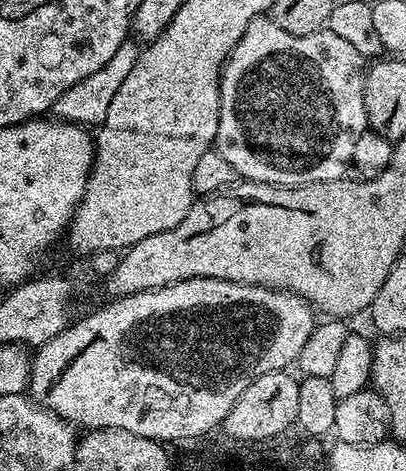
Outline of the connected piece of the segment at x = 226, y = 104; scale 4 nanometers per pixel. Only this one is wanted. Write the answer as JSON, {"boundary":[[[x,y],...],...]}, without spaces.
{"boundary":[[[268,16],[256,17],[243,31],[243,39],[239,39],[237,46],[229,53],[225,67],[221,70],[221,106],[219,107],[219,127],[215,148],[227,163],[231,163],[234,174],[247,181],[258,181],[268,185],[310,185],[320,181],[339,181],[350,172],[353,156],[355,155],[355,142],[359,135],[367,132],[365,124],[365,108],[363,107],[363,91],[365,90],[365,74],[367,61],[347,43],[347,39],[339,39],[339,35],[322,31],[311,35],[287,35],[283,27],[279,27]]]}

